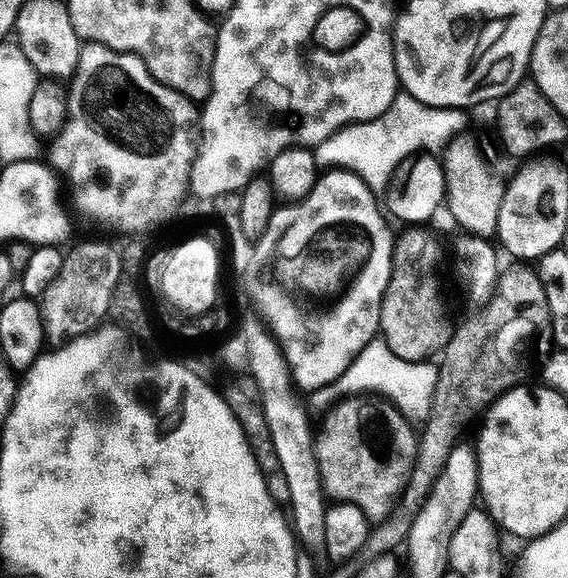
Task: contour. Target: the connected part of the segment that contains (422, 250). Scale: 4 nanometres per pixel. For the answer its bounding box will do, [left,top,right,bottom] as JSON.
[379,226,453,361]

